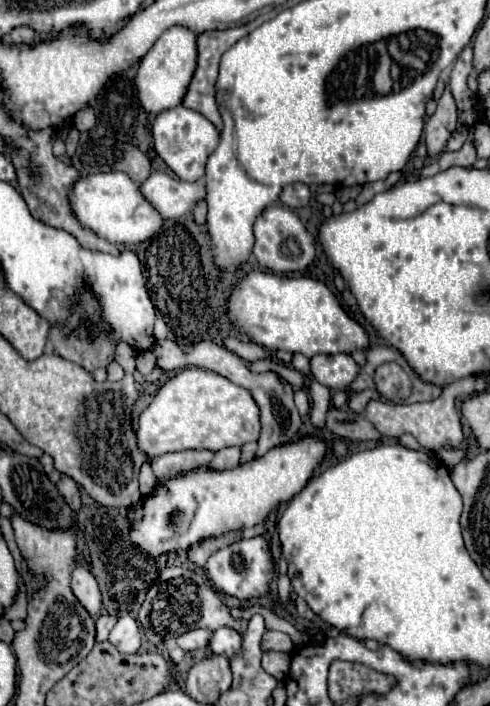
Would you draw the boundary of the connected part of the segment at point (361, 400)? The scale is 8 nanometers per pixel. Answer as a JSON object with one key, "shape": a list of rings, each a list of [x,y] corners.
{"shape":[[[362,390],[362,392],[358,392],[358,394],[352,394],[352,398],[350,398],[350,408],[352,408],[354,412],[364,412],[366,404],[368,404],[370,400],[376,400],[376,398],[380,398],[376,390]]]}

